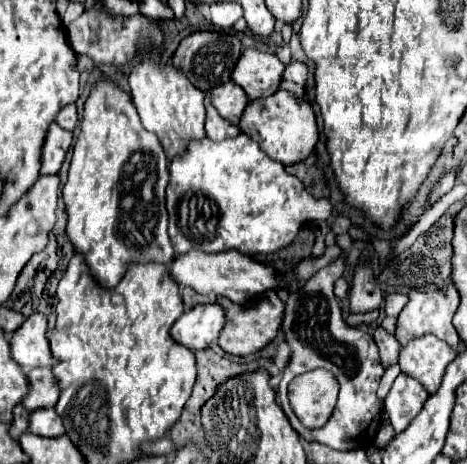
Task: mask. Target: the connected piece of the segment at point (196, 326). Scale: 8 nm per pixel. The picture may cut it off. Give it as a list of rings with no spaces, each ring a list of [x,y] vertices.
[[[199,304],[171,326],[171,338],[197,352],[217,340],[223,324],[225,312],[219,304]]]

